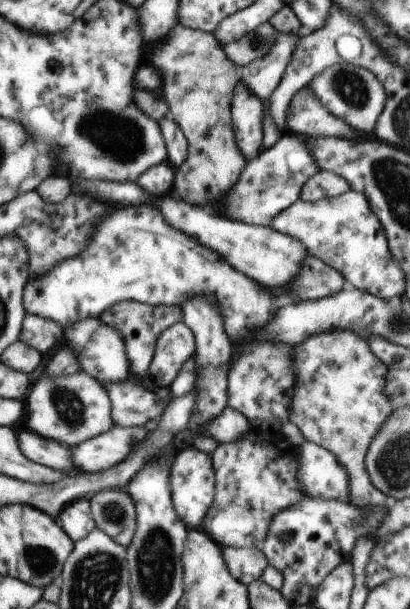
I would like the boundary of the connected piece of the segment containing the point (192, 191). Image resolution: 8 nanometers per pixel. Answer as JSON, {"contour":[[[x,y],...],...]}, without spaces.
{"contour":[[[177,25],[171,37],[151,55],[163,73],[163,97],[188,141],[187,161],[175,168],[173,194],[191,205],[215,203],[225,197],[245,167],[231,129],[231,97],[240,81],[238,67],[227,57],[214,33]]]}

